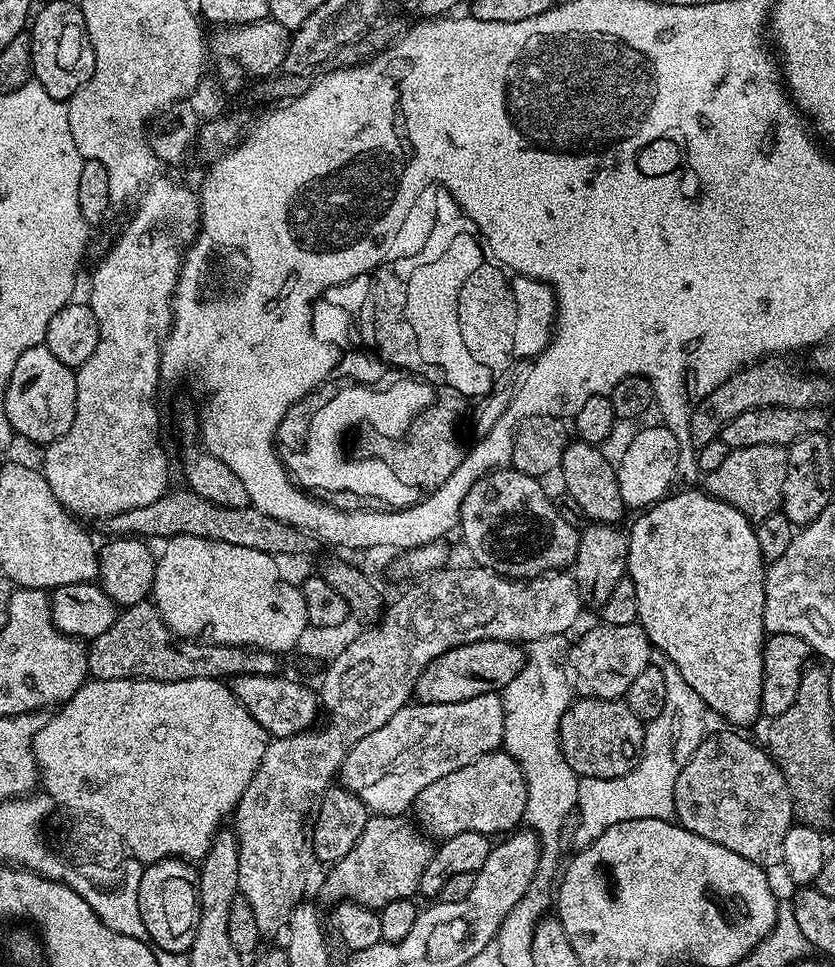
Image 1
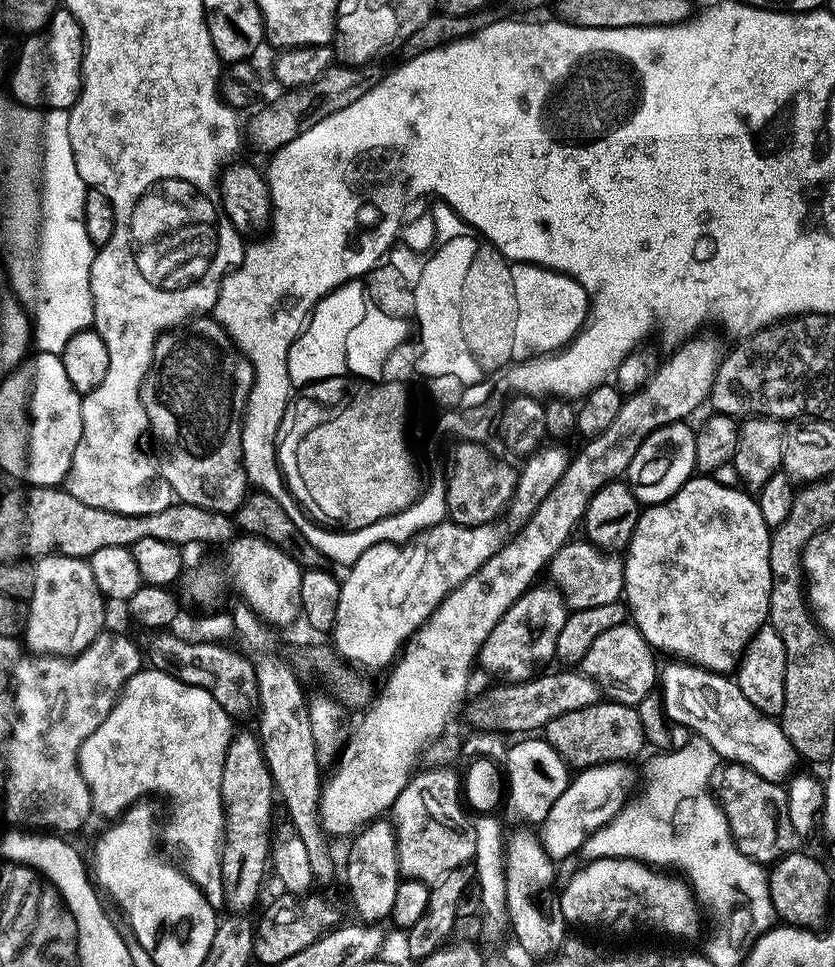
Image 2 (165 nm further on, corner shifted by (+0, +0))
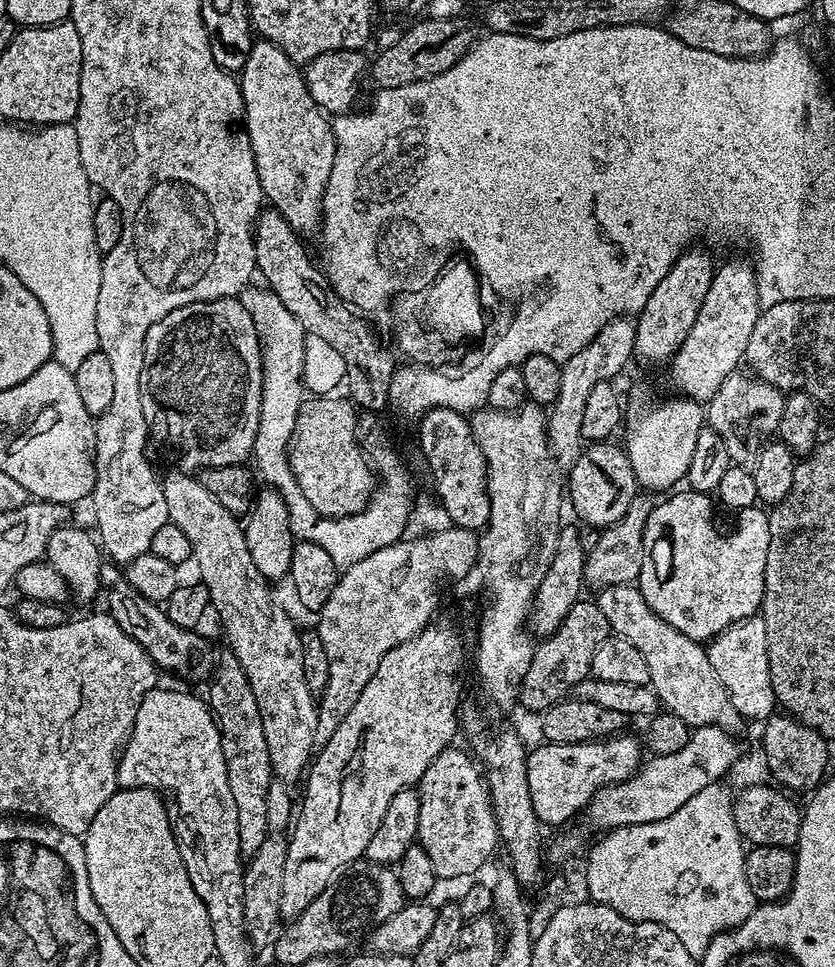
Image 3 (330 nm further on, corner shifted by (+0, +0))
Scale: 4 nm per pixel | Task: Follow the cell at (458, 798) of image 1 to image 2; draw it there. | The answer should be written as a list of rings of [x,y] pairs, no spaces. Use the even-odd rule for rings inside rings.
[[[520,738],[508,752],[506,764],[506,807],[520,826],[539,826],[544,823],[550,806],[562,798],[570,783],[570,768],[543,738]]]

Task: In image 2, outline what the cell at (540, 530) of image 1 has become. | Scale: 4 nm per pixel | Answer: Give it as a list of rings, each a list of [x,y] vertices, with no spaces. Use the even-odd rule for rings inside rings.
[[[460,442],[456,448],[456,461],[452,464],[452,473],[446,476],[448,489],[446,502],[448,503],[447,519],[454,524],[491,524],[499,521],[500,511],[507,509],[512,503],[512,496],[516,493],[518,479],[517,469],[511,468],[504,460],[499,460],[494,453],[480,442]]]

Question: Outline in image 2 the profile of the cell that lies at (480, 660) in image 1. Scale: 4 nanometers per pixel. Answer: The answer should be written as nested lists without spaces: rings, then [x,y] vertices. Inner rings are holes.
[[[533,586],[523,596],[520,596],[518,602],[514,602],[514,606],[510,606],[510,610],[506,610],[506,614],[500,619],[498,626],[494,626],[494,630],[490,630],[490,638],[486,638],[486,642],[482,642],[478,657],[479,667],[482,666],[490,675],[497,676],[497,681],[521,684],[524,680],[531,680],[533,676],[541,675],[542,670],[551,665],[548,663],[553,663],[558,646],[558,633],[562,630],[562,626],[566,626],[566,618],[570,609],[564,603],[564,595],[560,593],[559,588],[555,586],[540,587]]]

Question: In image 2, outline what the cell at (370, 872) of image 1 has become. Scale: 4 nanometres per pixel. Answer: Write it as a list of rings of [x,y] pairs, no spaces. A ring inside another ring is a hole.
[[[432,766],[429,772],[417,771],[408,785],[398,794],[390,809],[390,820],[396,830],[396,854],[401,877],[417,880],[429,886],[437,884],[450,870],[469,863],[474,857],[474,830],[462,803],[462,780],[448,766]]]

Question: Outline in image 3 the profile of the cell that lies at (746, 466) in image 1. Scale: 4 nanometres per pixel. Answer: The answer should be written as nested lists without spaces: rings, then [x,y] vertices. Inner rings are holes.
[[[744,370],[731,372],[722,386],[718,386],[718,394],[714,394],[714,398],[706,404],[706,424],[722,436],[722,442],[726,442],[732,463],[745,466],[756,463],[756,455],[771,437],[768,435],[771,432],[773,435],[780,427],[784,397],[785,393],[780,389],[764,380],[757,380]]]

